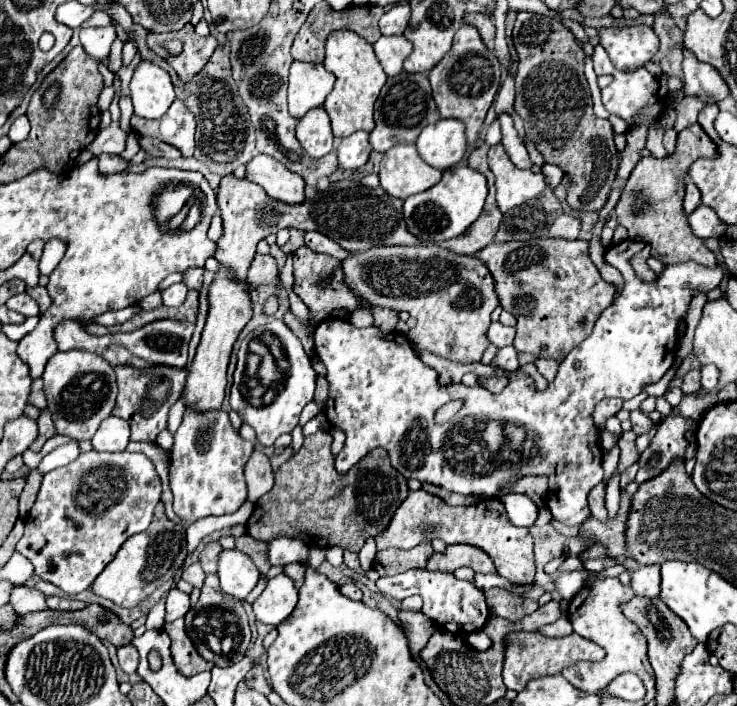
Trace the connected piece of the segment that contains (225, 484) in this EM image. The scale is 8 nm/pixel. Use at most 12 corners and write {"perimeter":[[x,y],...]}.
{"perimeter":[[186,411],[170,451],[184,525],[246,501],[254,451],[228,413]]}

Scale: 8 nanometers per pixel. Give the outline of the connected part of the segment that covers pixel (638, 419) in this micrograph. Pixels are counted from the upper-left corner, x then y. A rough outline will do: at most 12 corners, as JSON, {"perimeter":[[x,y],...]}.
{"perimeter":[[640,409],[630,413],[632,431],[636,435],[648,433],[654,427]]}

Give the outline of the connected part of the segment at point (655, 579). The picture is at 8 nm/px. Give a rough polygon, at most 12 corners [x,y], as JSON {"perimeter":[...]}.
{"perimeter":[[660,565],[632,573],[632,589],[642,597],[658,597]]}

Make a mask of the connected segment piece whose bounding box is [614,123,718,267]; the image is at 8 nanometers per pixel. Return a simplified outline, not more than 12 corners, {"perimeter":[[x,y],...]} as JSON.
{"perimeter":[[698,123],[642,157],[616,203],[630,239],[664,265],[716,255],[688,231],[684,179],[716,145]]}

